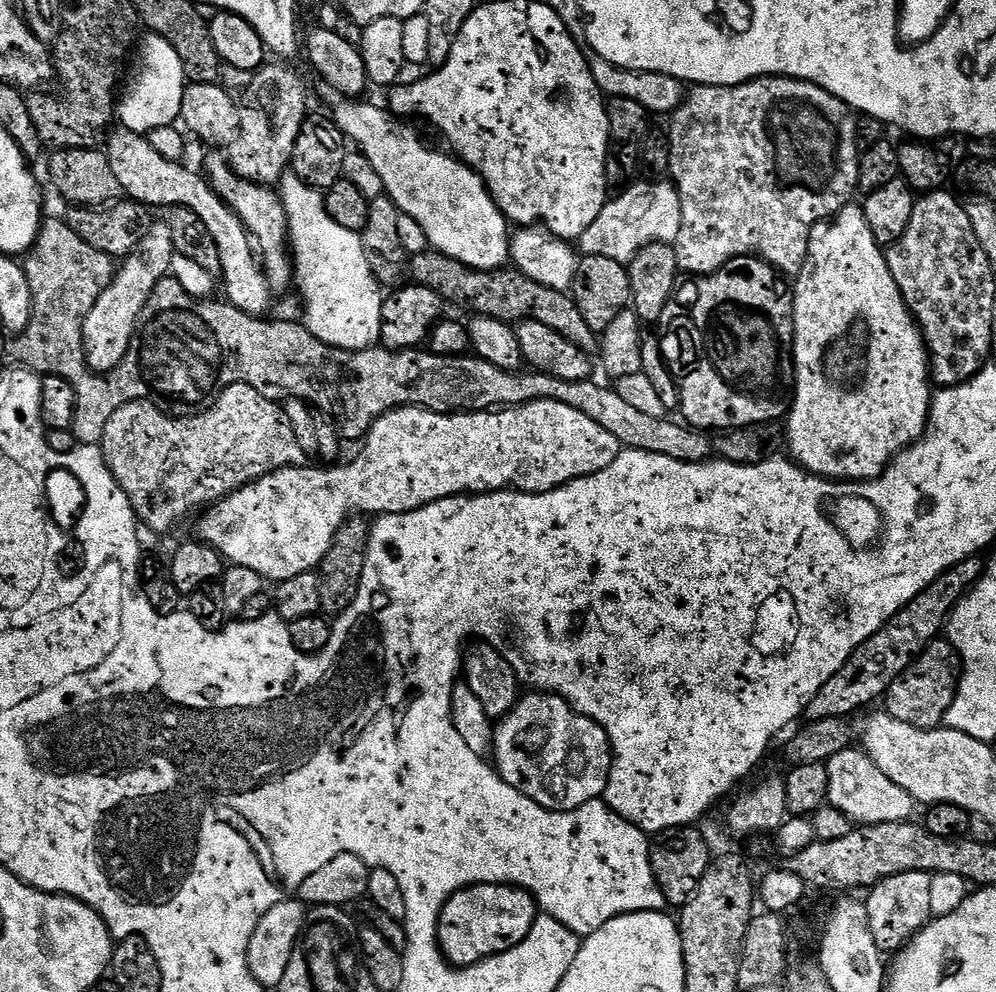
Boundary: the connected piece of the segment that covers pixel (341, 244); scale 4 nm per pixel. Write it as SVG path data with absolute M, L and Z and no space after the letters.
M294 174L280 177L278 193L280 199L284 201L288 219L290 252L294 257L294 280L298 288L300 284L300 292L304 295L302 320L308 332L329 346L379 345L385 293L377 283L375 274L371 272L370 263L366 260L361 233L338 226L327 212L325 193L321 189L308 187Z

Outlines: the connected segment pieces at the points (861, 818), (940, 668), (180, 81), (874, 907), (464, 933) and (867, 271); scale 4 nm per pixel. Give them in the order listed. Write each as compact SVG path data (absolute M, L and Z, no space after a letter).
M853 746L842 750L842 754L834 754L834 758L826 761L828 765L828 804L842 810L849 821L857 825L881 824L882 822L902 822L912 820L912 811L918 808L915 800L902 786L894 786L878 766L874 766L871 758L859 747Z
M937 638L924 653L912 663L888 687L887 696L883 697L883 707L898 722L906 722L906 726L919 728L939 728L944 724L946 714L960 689L962 661L956 648L947 639Z
M148 34L145 37L145 40L143 37L139 41L135 49L134 59L131 61L132 69L130 64L126 72L126 83L119 93L116 106L119 123L132 132L141 134L159 128L173 127L180 120L182 98L186 87L184 67L182 58L178 58L178 50L174 50L174 46L170 46L170 42L166 42L166 38L161 36Z
M911 872L910 874L894 874L882 882L878 882L867 893L866 907L870 934L874 934L874 942L882 954L895 954L907 946L921 932L928 921L933 919L930 914L930 882L932 876L927 872Z
M475 884L463 888L455 892L444 904L440 915L440 951L444 953L444 959L449 964L457 968L469 968L479 960L488 960L518 946L530 933L537 915L536 900L522 888L514 888L510 884Z
M849 202L843 210L836 213L831 220L824 220L815 224L810 234L806 262L802 270L794 277L794 342L792 343L792 359L796 362L796 379L794 381L794 395L790 401L786 417L786 448L789 448L791 459L800 467L822 476L826 480L841 482L859 482L861 480L876 480L884 475L889 464L911 444L917 444L928 430L928 415L932 409L934 384L930 379L930 357L928 345L924 343L924 336L920 332L920 325L916 317L906 306L902 294L898 290L898 282L894 282L894 274L890 274L888 257L885 249L870 234L870 226L866 226L864 209L859 203Z

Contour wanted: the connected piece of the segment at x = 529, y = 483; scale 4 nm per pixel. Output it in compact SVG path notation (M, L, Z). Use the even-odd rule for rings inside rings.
M549 400L530 402L520 408L450 416L425 408L393 408L374 421L362 447L364 452L358 453L348 468L283 468L238 489L199 517L199 539L220 553L229 565L246 566L246 570L254 570L265 581L279 582L319 569L338 530L353 514L372 512L373 517L402 514L451 496L485 492L553 492L572 480L606 470L622 450L614 434L602 430L598 422L570 406L562 406L562 402Z

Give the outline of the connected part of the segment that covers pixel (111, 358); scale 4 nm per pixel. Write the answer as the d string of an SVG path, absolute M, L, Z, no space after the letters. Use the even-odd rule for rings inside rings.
M154 222L148 227L146 238L138 242L138 246L129 256L123 257L110 286L106 286L98 302L94 302L84 323L84 353L93 372L107 374L124 361L130 350L130 342L136 337L140 315L148 304L154 286L165 280L172 271L175 252L176 247L170 238L167 223Z

